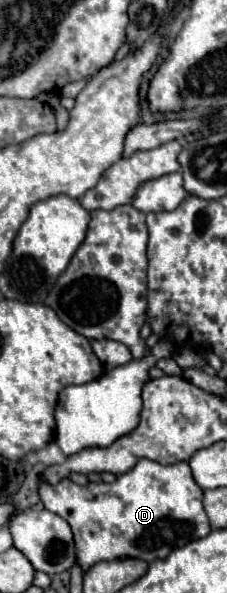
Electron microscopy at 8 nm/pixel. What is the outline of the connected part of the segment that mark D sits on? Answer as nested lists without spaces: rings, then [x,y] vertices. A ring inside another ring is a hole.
[[[140,459],[128,473],[118,475],[112,483],[88,483],[88,485],[76,485],[68,477],[58,481],[56,485],[40,483],[38,489],[40,501],[44,507],[68,521],[74,533],[76,541],[76,563],[82,571],[88,571],[92,565],[100,561],[114,561],[114,559],[142,559],[142,561],[156,561],[168,557],[168,553],[176,547],[182,547],[194,539],[206,537],[210,529],[208,515],[202,505],[202,489],[196,485],[192,477],[192,469],[186,461],[174,463],[174,465],[160,465],[158,461]]]

